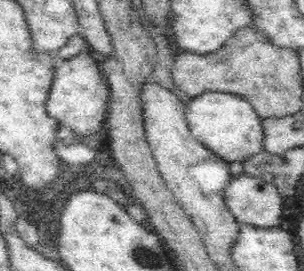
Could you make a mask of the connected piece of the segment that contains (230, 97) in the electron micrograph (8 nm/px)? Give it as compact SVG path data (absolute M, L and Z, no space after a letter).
M201 92L191 96L185 110L185 120L191 138L209 148L209 152L223 156L227 162L239 162L247 156L263 152L261 118L243 96L231 92Z

